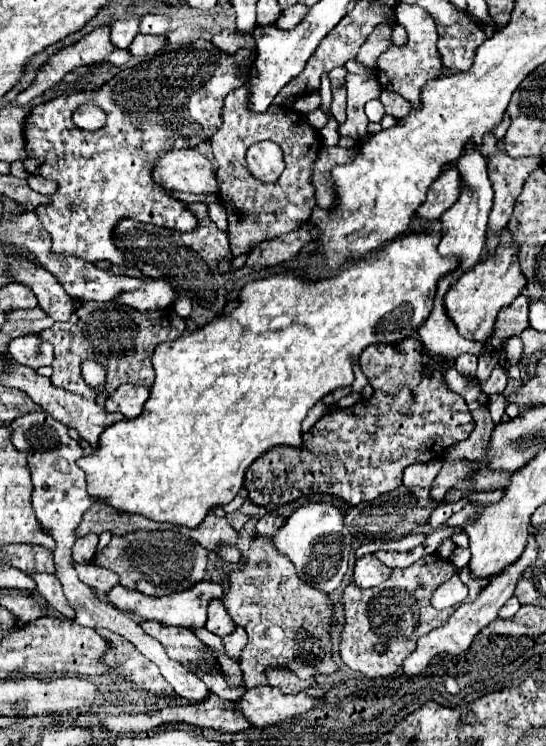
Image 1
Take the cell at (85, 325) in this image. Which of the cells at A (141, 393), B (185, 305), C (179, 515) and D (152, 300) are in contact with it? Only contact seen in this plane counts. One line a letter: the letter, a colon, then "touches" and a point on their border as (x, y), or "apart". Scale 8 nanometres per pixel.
A: touches (128, 383)
B: touches (176, 313)
C: touches (154, 351)
D: touches (137, 310)

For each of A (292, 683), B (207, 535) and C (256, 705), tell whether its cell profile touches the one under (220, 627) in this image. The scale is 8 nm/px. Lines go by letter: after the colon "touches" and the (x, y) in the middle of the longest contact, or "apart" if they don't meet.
A: apart
B: touches (228, 615)
C: apart

